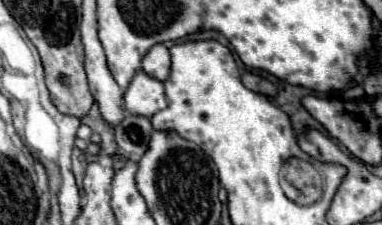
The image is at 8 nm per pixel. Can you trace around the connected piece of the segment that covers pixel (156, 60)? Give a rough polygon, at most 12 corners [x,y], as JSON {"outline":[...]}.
{"outline":[[155,44],[143,58],[141,70],[165,80],[171,68],[171,54]]}

